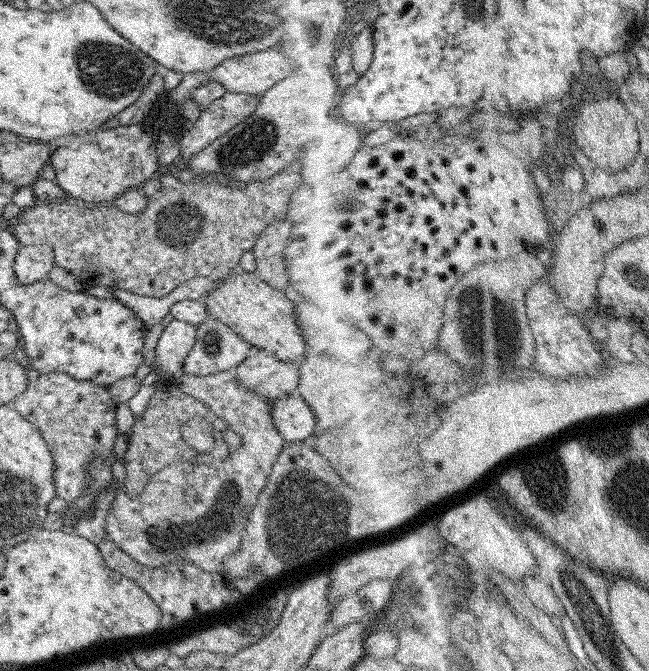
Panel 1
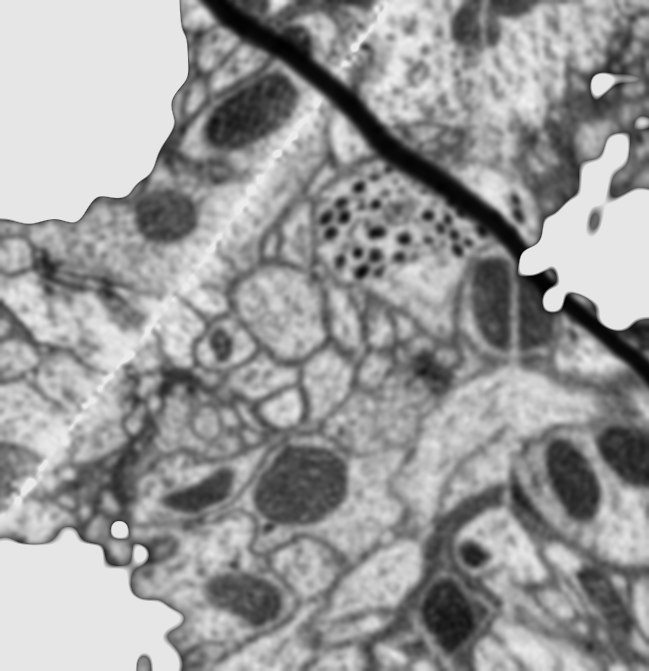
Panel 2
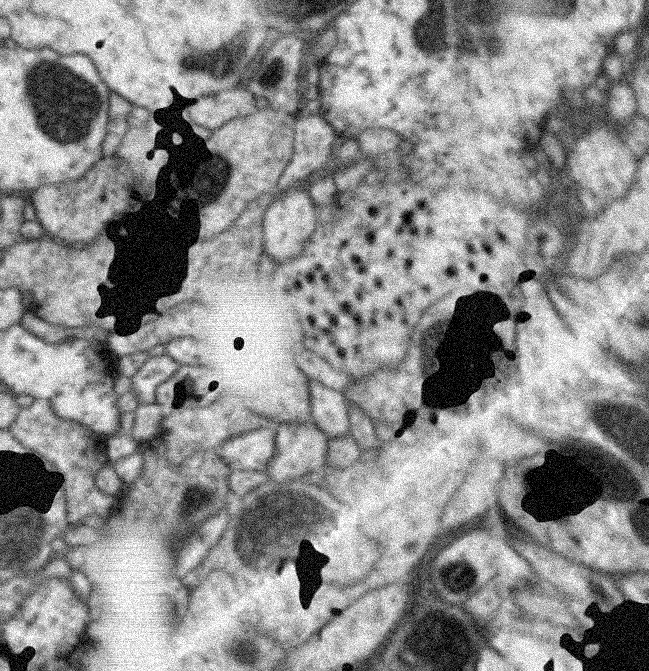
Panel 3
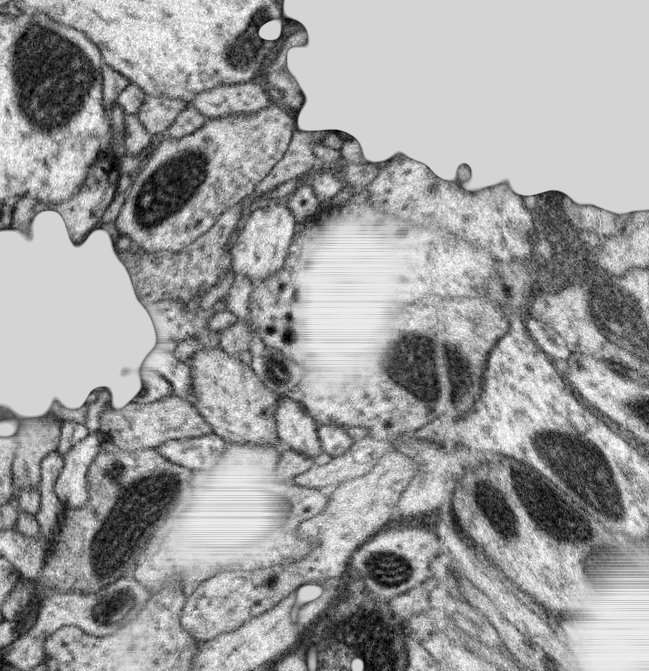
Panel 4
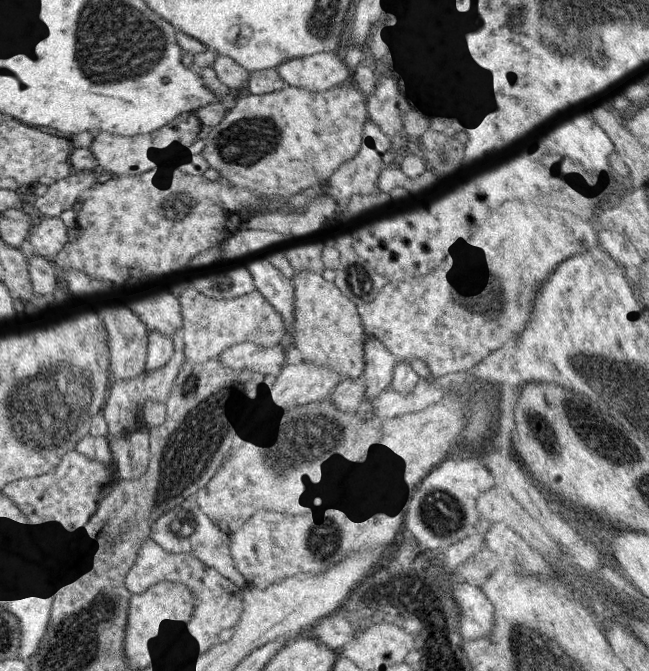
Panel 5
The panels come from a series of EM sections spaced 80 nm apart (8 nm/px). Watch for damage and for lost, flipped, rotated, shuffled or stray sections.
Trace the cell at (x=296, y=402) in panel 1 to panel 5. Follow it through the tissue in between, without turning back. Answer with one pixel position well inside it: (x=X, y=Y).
(x=270, y=361)

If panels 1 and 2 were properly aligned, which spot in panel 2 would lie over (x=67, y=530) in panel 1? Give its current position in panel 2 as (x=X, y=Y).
(x=60, y=495)

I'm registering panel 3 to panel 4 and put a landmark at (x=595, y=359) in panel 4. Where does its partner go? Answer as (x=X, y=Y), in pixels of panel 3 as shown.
(x=635, y=321)

